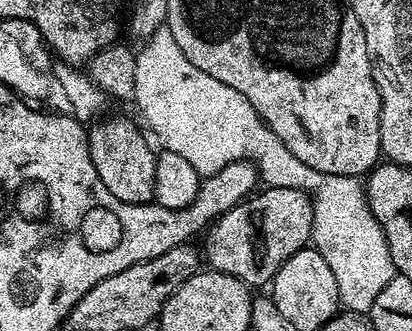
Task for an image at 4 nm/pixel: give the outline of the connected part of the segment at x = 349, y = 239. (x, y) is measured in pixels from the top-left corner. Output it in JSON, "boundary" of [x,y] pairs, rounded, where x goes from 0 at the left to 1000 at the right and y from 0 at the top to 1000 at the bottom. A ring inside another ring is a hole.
{"boundary":[[[400,76],[388,82],[357,121],[350,145],[337,145],[325,208],[325,281],[330,284],[325,320],[340,332],[345,356],[359,369],[357,393],[374,411],[376,429],[396,453],[413,462],[432,462],[456,489],[471,498],[488,535],[502,535],[529,523],[529,511],[549,511],[561,492],[590,492],[602,483],[626,495],[626,529],[648,562],[692,565],[694,571],[723,571],[745,577],[757,604],[757,704],[755,743],[801,801],[801,825],[811,825],[811,849],[820,849],[820,897],[835,940],[867,946],[900,943],[917,885],[939,861],[961,828],[959,801],[951,798],[942,731],[932,713],[932,695],[922,686],[903,634],[893,625],[888,565],[867,532],[859,529],[794,529],[772,511],[752,511],[743,486],[723,486],[684,426],[631,360],[631,344],[578,281],[578,269],[558,269],[558,257],[539,257],[510,233],[510,221],[490,221],[481,196],[461,196],[461,184],[432,148],[432,124],[422,124],[422,100]]]}

